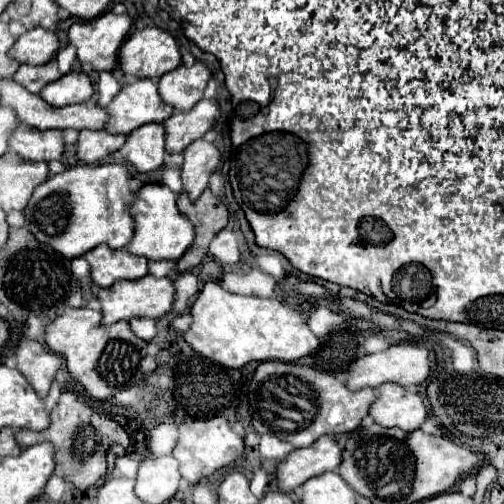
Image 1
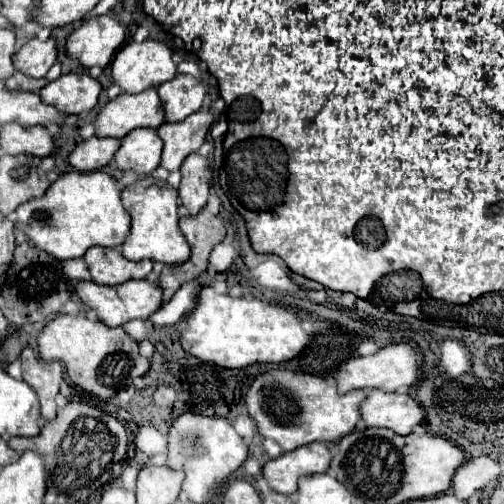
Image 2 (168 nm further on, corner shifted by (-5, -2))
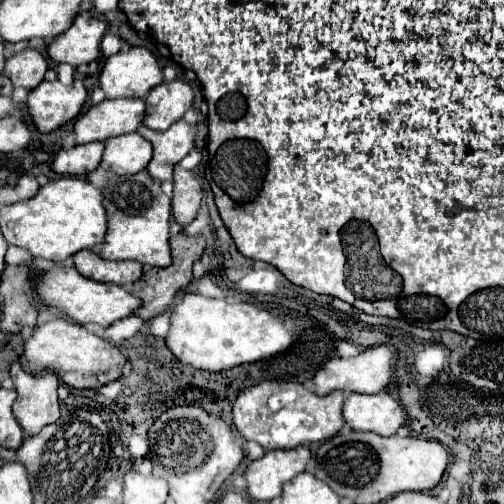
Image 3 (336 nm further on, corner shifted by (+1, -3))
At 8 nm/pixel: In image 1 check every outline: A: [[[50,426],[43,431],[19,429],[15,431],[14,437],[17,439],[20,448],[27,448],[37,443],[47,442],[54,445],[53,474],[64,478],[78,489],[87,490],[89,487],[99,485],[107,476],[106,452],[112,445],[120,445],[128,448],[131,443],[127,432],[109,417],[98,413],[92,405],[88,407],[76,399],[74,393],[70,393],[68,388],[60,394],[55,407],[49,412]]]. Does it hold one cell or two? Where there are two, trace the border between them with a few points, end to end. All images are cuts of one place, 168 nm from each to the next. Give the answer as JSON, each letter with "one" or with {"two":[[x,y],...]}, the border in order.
{"A":"one"}

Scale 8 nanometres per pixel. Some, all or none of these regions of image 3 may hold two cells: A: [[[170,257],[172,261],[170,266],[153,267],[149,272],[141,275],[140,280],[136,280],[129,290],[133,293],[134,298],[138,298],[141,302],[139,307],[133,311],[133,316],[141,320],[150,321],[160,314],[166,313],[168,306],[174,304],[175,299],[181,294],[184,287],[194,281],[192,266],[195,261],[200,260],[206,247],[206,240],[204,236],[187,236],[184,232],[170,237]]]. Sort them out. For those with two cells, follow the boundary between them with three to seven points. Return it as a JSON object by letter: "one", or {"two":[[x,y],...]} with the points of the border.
{"A":"one"}

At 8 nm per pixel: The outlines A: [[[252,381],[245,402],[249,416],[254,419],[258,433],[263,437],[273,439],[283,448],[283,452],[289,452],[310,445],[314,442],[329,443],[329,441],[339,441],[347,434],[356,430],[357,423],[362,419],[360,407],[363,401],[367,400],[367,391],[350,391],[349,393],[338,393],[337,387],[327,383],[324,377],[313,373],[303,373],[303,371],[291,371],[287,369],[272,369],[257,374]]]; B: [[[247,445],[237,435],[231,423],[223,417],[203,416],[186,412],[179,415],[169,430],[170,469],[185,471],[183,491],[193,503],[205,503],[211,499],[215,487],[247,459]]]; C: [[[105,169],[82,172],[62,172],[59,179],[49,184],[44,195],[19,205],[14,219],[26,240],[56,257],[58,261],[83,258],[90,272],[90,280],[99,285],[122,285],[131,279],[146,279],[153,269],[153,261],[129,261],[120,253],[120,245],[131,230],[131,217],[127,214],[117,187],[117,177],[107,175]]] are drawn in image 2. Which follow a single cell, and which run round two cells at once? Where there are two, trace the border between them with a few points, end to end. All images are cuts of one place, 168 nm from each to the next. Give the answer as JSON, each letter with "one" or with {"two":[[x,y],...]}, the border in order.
{"A":"one","B":"one","C":{"two":[[118,249],[110,246],[91,246],[84,253],[83,257]]}}

